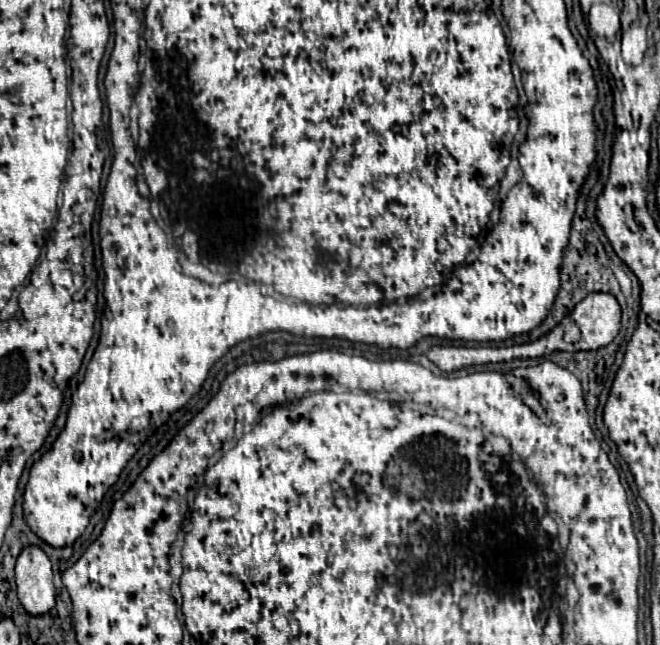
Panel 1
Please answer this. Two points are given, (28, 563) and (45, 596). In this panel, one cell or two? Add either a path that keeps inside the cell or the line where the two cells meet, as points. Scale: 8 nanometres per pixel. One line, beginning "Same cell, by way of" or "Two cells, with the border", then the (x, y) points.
Same cell, by way of (39, 577)

